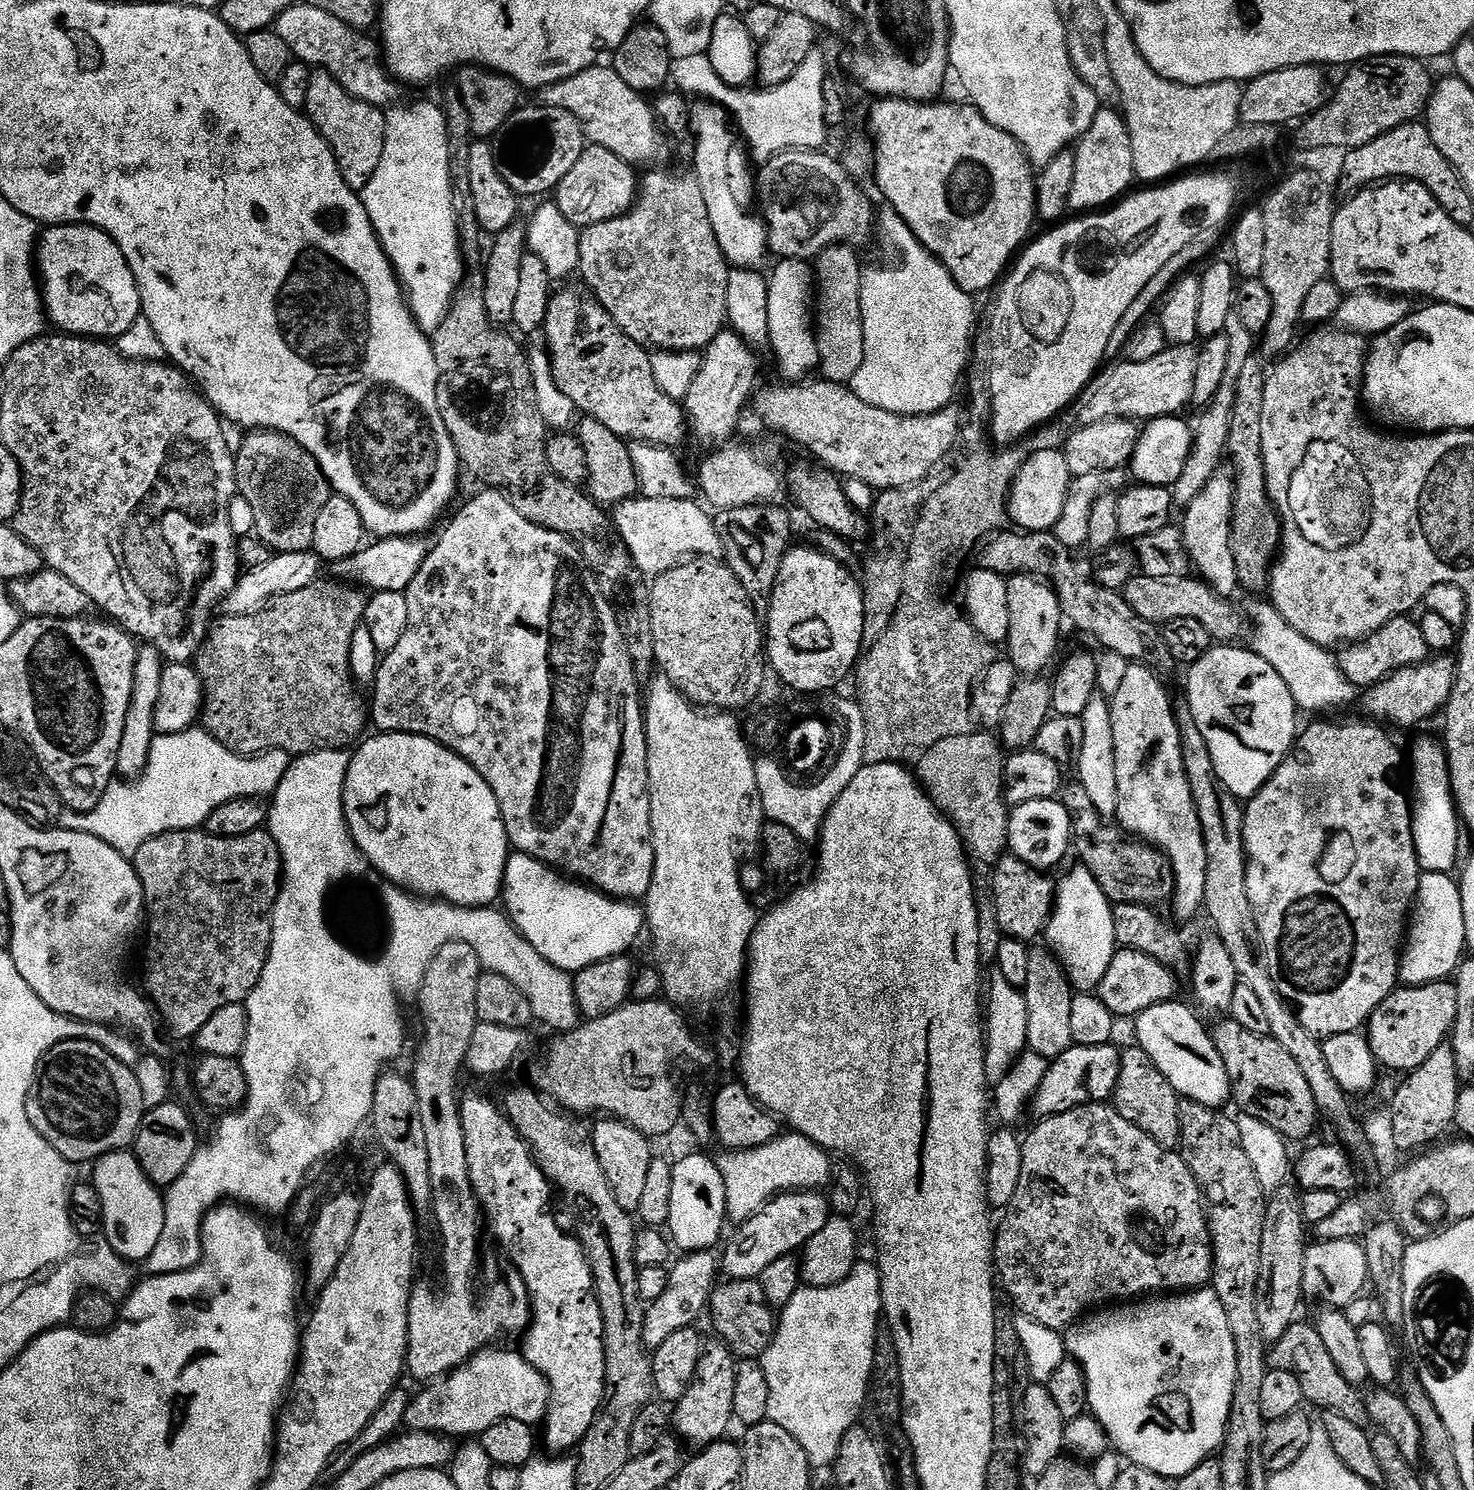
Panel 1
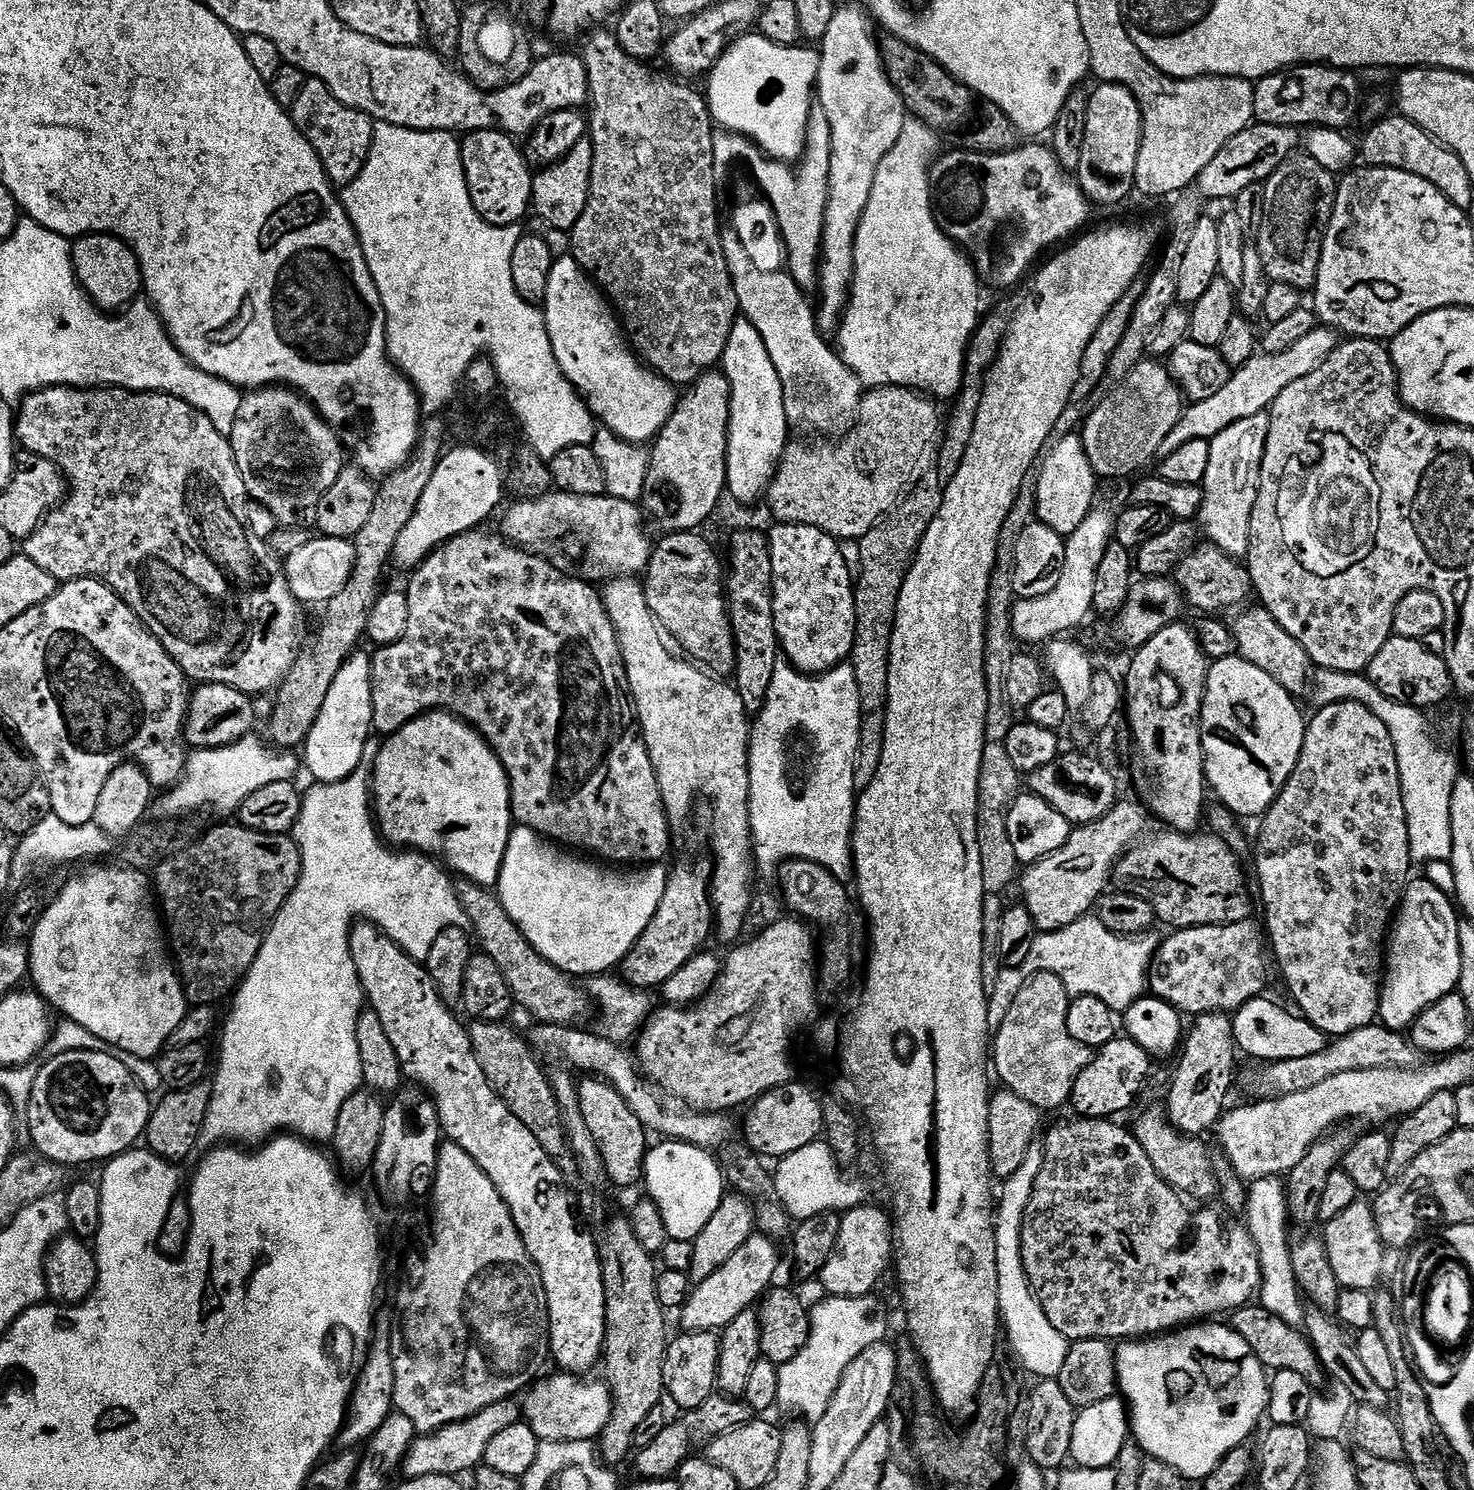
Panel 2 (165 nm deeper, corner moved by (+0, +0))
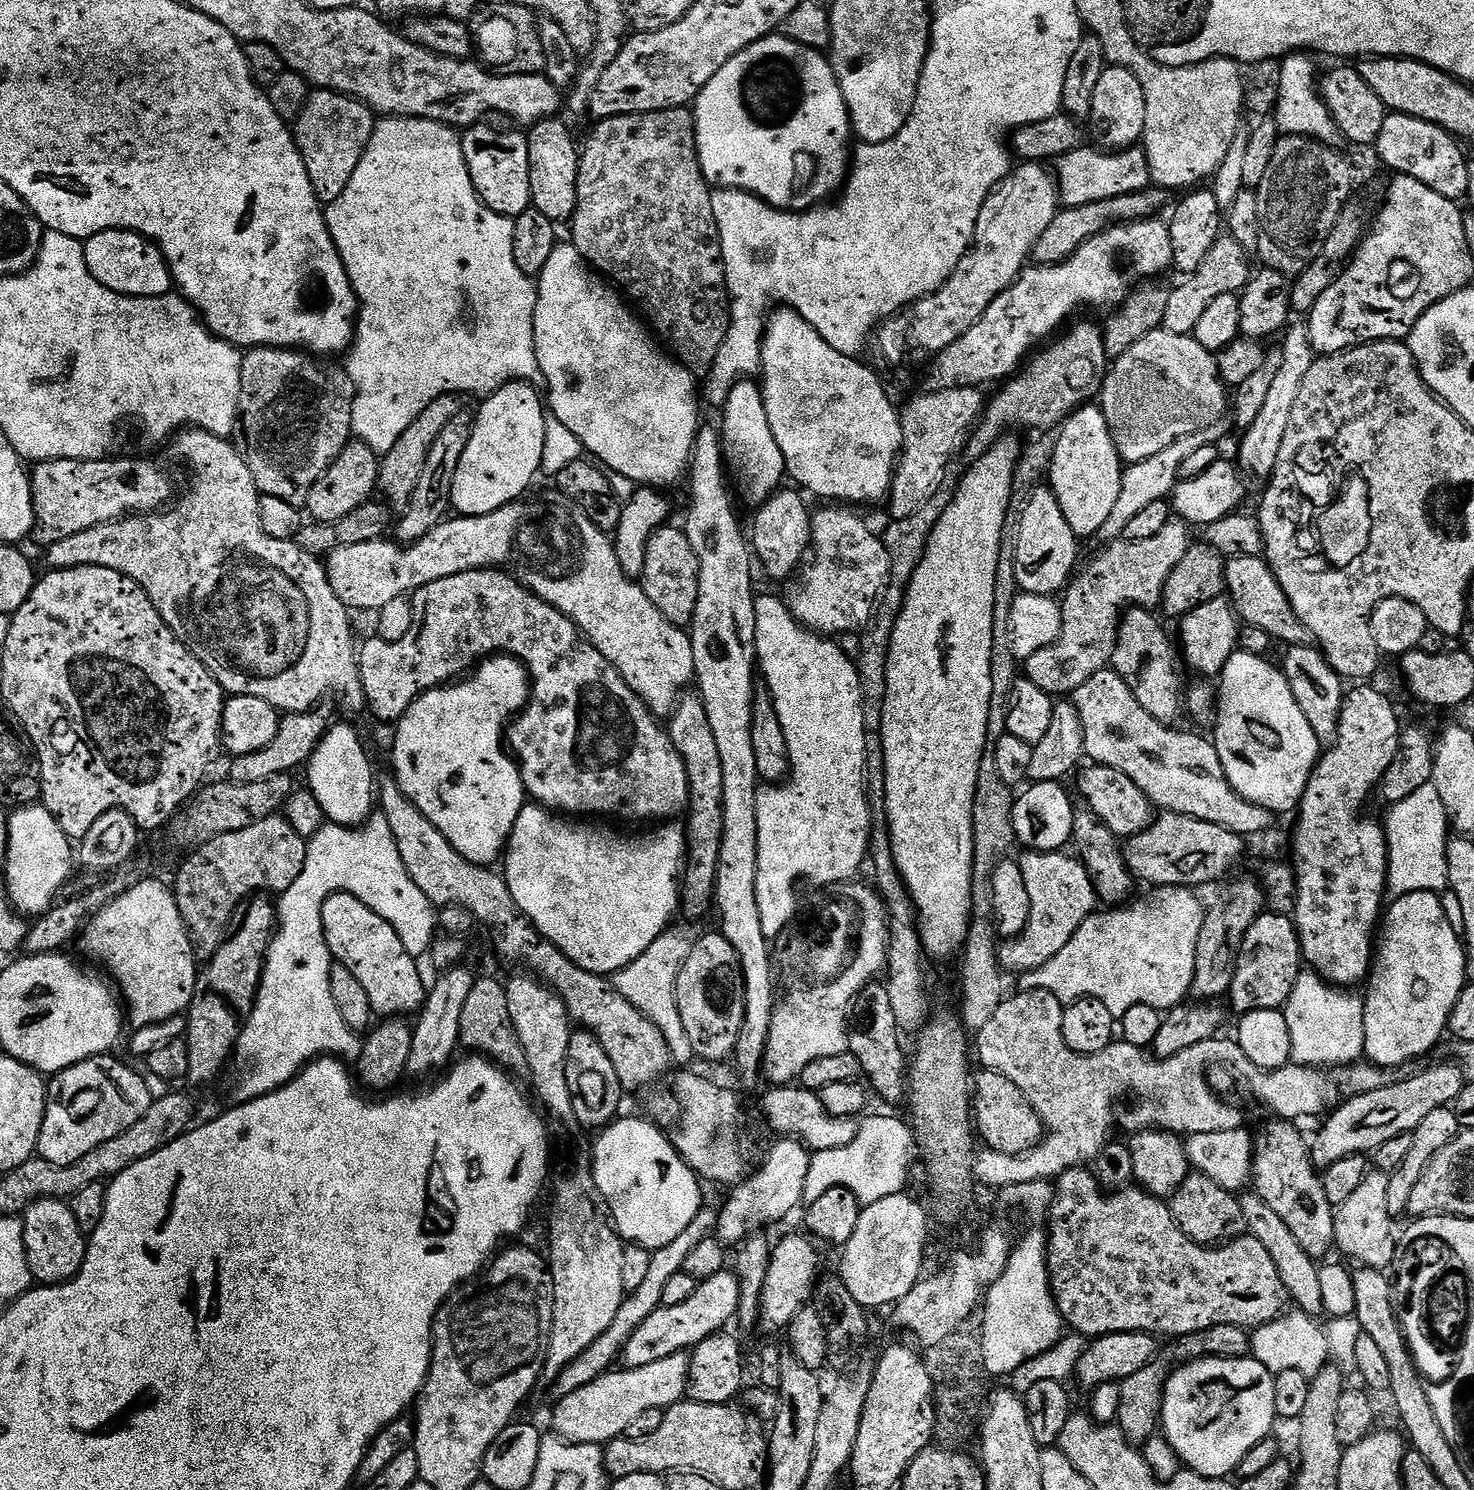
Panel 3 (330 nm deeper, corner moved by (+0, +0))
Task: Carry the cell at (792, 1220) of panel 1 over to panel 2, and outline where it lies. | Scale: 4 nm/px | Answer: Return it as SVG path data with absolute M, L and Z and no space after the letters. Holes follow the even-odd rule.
M753 1234L749 1240L742 1242L742 1246L738 1246L734 1255L722 1262L722 1266L718 1266L710 1278L699 1281L689 1292L688 1301L678 1312L679 1327L686 1332L720 1332L727 1324L734 1322L738 1314L749 1311L773 1283L776 1248L773 1241L759 1234Z

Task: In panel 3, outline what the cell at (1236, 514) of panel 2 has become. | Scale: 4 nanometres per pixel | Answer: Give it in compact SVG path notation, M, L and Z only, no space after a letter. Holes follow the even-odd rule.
M1307 323L1294 324L1283 333L1284 345L1279 345L1278 348L1282 354L1282 366L1278 366L1278 374L1274 377L1266 398L1266 406L1262 406L1258 418L1254 418L1254 426L1243 429L1241 435L1244 437L1240 440L1239 467L1245 473L1253 472L1261 482L1271 477L1278 462L1278 450L1282 450L1282 438L1286 438L1286 426L1290 426L1290 413L1294 411L1298 390L1302 390L1302 378L1306 378L1306 370L1310 370L1314 359L1312 343L1308 341Z

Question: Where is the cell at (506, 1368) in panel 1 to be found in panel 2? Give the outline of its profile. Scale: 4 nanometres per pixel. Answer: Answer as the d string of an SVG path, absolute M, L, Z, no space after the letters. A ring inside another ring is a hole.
M572 1374L556 1375L560 1376L552 1376L549 1380L537 1379L523 1393L523 1423L531 1426L541 1442L595 1441L606 1422L610 1422L612 1413L612 1392L607 1383L591 1384L588 1378L577 1378Z

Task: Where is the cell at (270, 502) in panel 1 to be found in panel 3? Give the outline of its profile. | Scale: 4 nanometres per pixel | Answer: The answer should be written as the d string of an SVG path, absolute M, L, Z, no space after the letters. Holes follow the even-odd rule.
M253 348L243 353L244 361L242 362L242 386L240 387L240 405L236 415L236 429L231 434L237 448L240 449L242 458L246 466L250 466L250 474L254 474L254 482L258 490L265 496L282 498L282 502L290 502L290 506L303 509L310 498L310 490L326 470L342 454L342 450L353 439L352 434L352 403L356 397L356 387L350 378L350 374L343 367L340 368L319 368L317 357L309 354L304 350L295 348Z

